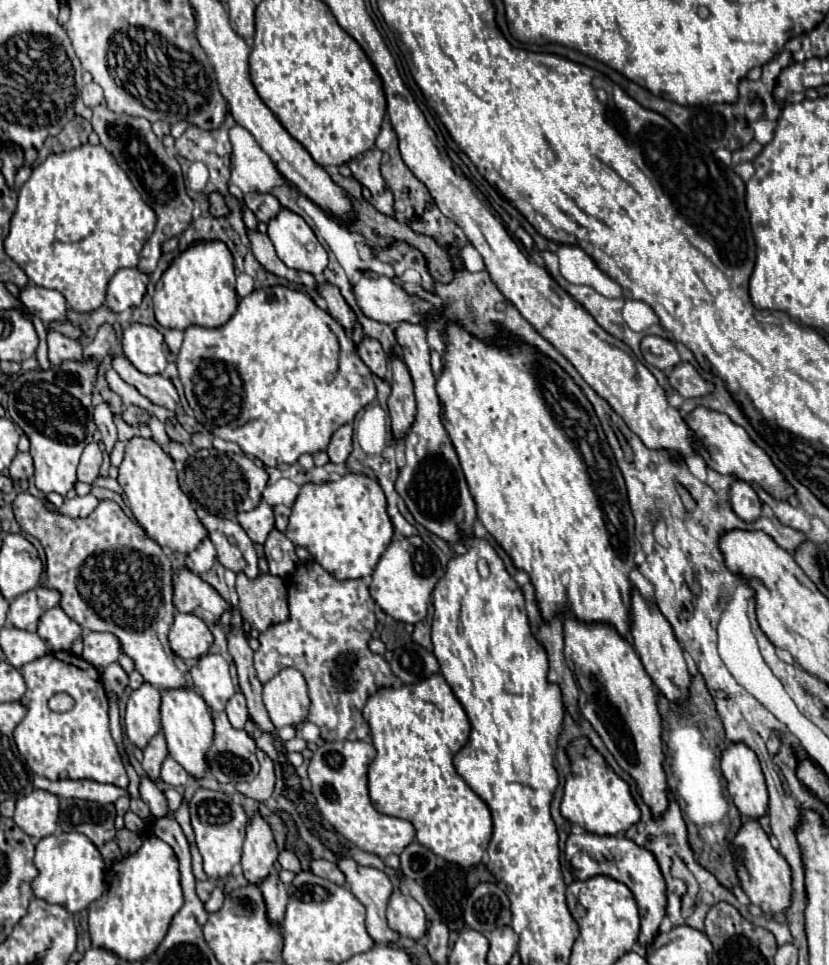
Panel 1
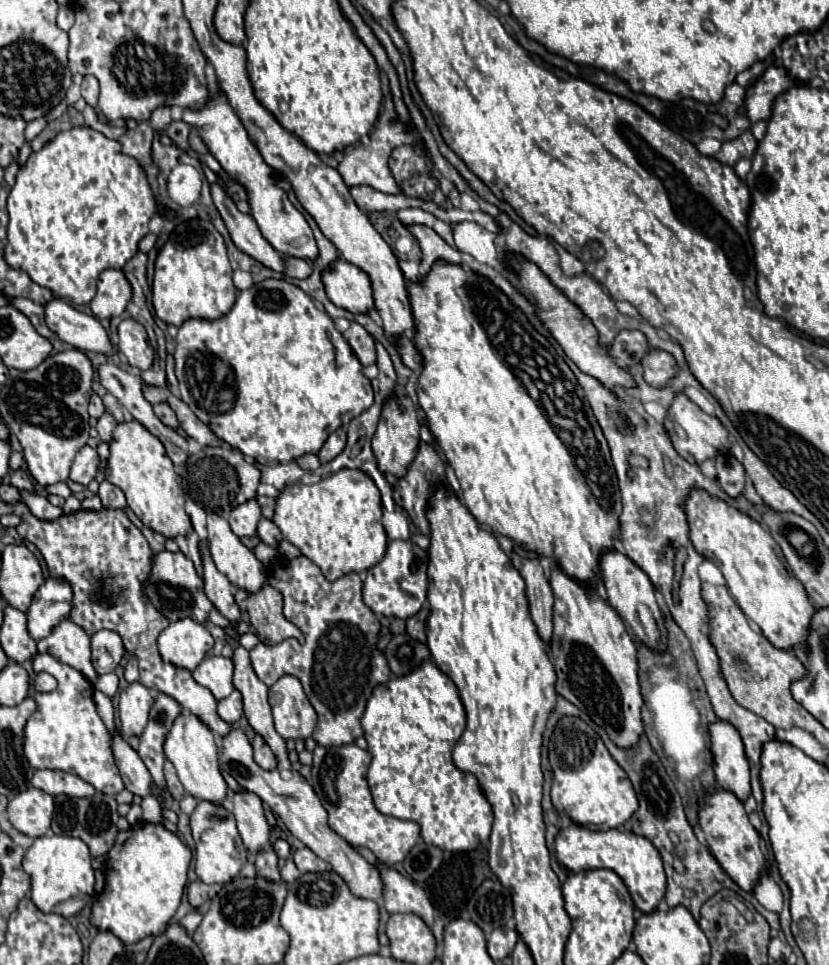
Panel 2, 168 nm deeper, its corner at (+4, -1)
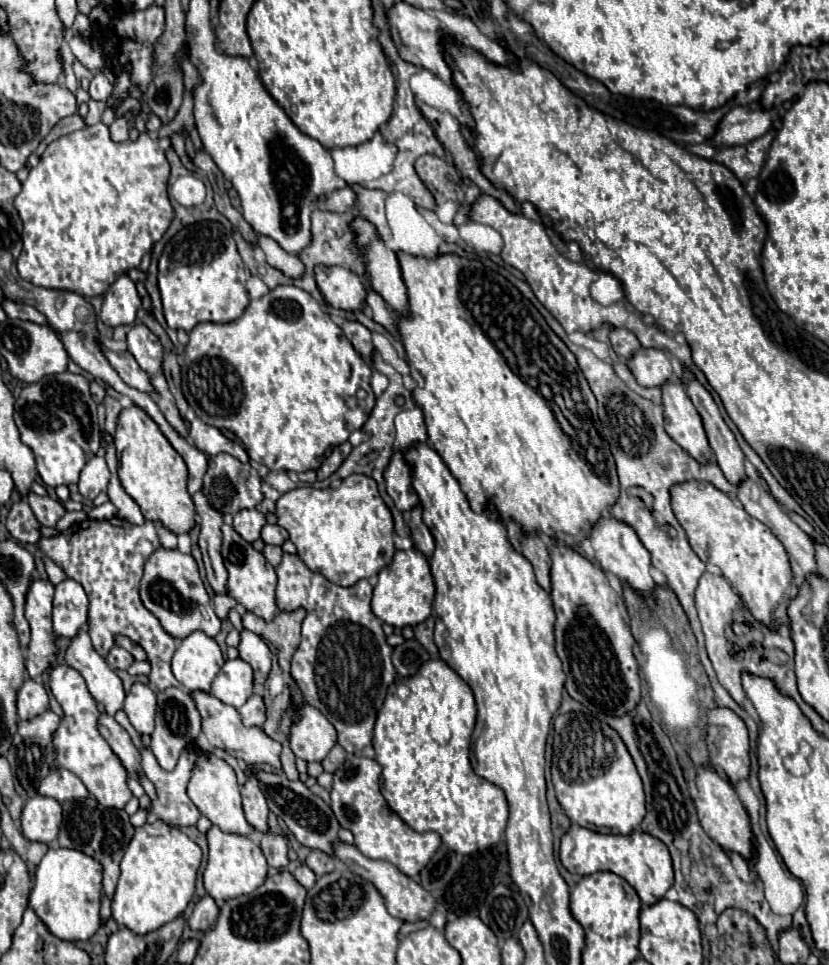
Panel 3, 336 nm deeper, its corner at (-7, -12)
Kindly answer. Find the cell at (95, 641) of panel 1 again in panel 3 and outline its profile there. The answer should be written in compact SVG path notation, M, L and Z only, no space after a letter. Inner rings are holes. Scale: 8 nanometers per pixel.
M113 646L107 654L107 664L113 668L113 670L127 670L131 664L133 664L133 656L121 648L121 646Z

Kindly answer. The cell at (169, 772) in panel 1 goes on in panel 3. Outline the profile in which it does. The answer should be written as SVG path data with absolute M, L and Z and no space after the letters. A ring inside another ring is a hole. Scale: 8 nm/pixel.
M119 710L119 712L115 714L115 720L117 720L117 722L131 734L135 746L141 750L145 776L155 784L157 800L151 804L151 810L153 810L153 812L149 812L149 816L147 816L149 822L155 822L157 818L161 818L163 822L167 822L167 824L171 824L171 826L193 826L193 824L197 822L197 818L201 816L201 812L197 810L197 806L195 806L195 804L189 800L189 796L187 796L187 782L189 782L189 778L191 778L191 770L193 770L193 756L185 750L185 752L179 756L179 762L177 762L177 766L175 766L173 772L165 772L165 770L161 770L157 764L147 764L147 748L141 746L141 742L139 742L139 734L137 734L135 728L131 726L129 718L125 716L125 712Z

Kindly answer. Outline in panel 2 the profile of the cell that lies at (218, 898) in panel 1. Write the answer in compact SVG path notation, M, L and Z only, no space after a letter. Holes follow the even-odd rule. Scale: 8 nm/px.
M190 911L186 917L182 917L182 919L180 919L180 925L184 927L184 931L186 931L188 935L192 935L192 933L194 933L194 929L200 925L200 921L202 921L202 915L200 915L200 913L196 913L196 911Z

